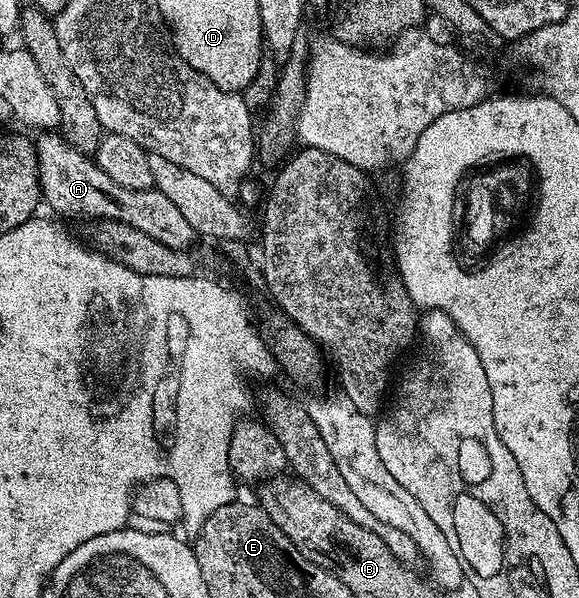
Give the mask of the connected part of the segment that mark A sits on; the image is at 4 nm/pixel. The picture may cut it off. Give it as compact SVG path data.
M40 133L35 136L36 160L38 161L38 169L40 174L40 193L43 202L48 202L48 207L52 211L57 211L60 215L81 215L84 219L92 219L91 221L109 219L110 221L118 221L126 225L134 225L134 229L142 229L142 233L154 237L154 241L162 241L162 245L170 245L170 249L182 249L188 251L191 243L198 239L196 230L190 225L190 221L186 221L186 217L182 217L182 213L172 202L166 198L166 193L158 190L143 191L142 189L126 189L122 185L118 185L114 181L110 181L110 177L106 177L106 173L102 173L102 169L96 164L95 158L89 157L85 152L74 149L64 136L59 133Z

